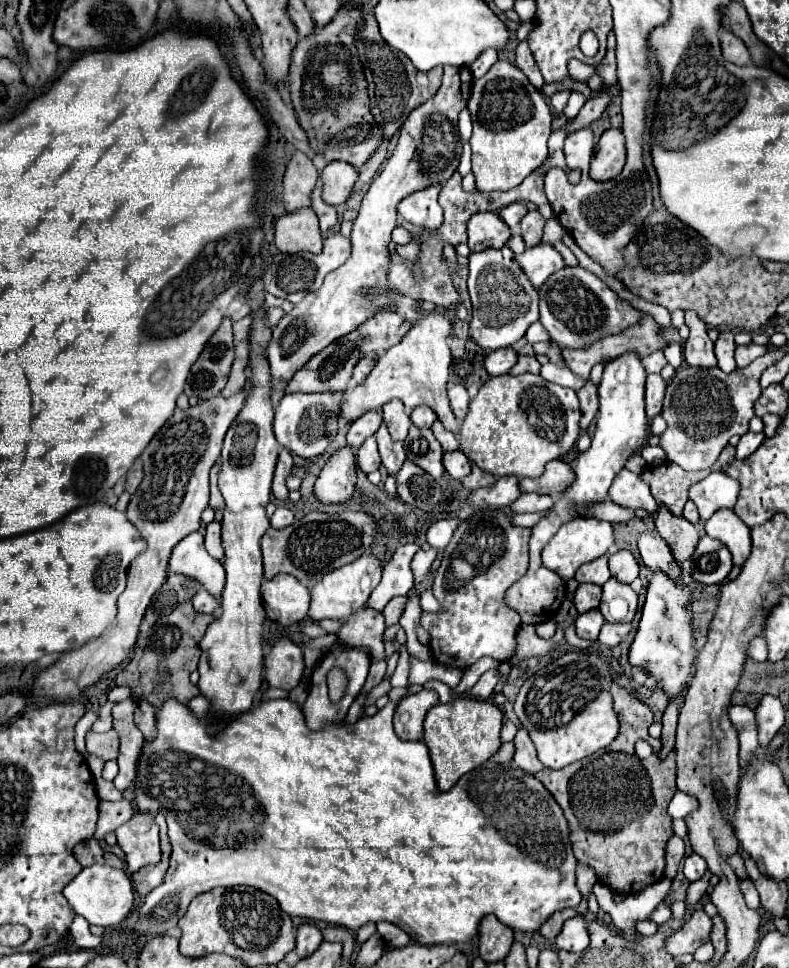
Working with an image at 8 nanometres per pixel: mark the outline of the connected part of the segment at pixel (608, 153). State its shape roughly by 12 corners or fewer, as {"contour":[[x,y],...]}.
{"contour":[[606,130],[590,162],[590,178],[612,180],[626,162],[624,134]]}

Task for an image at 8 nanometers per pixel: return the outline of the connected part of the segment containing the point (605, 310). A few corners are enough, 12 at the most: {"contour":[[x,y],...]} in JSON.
{"contour":[[580,266],[538,288],[540,322],[560,348],[588,348],[642,322]]}

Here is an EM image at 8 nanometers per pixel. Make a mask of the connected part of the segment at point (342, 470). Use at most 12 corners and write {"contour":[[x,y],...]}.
{"contour":[[336,450],[322,468],[314,496],[344,504],[354,494],[356,458]]}

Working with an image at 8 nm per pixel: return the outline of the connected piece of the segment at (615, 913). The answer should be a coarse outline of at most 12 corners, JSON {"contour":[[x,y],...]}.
{"contour":[[672,878],[614,902],[600,882],[594,894],[612,916],[616,934],[638,942],[636,924],[650,920],[668,896]]}

